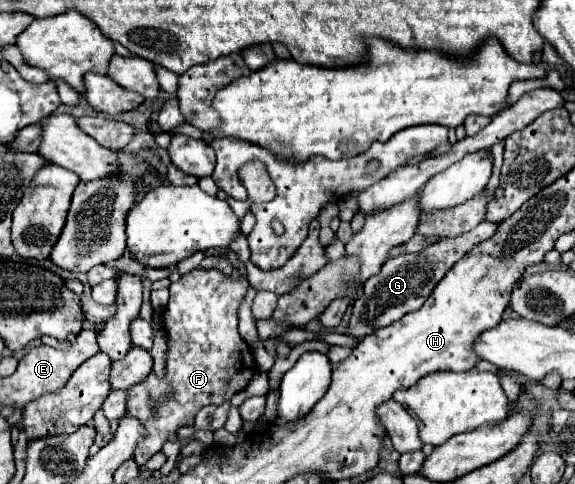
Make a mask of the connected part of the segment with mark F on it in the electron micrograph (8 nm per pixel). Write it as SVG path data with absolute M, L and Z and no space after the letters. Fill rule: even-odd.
M195 268L169 286L171 298L167 310L161 314L163 326L167 326L165 378L151 372L141 384L127 392L127 414L133 414L133 418L141 418L141 422L145 422L145 438L133 454L133 460L139 466L145 466L147 460L163 448L169 434L177 434L177 428L191 424L203 406L231 400L231 396L245 390L251 378L259 372L251 348L237 332L239 298L245 296L247 288L249 282L245 278L231 280L219 270L201 268ZM151 396L163 400L157 414L153 414L147 406Z

